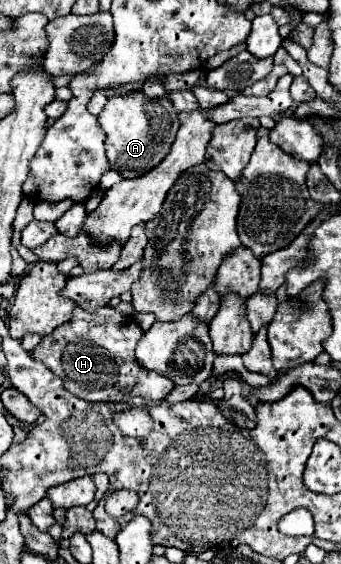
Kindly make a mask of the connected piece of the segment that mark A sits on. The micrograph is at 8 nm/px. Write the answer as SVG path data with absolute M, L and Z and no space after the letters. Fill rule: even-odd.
M134 89L108 97L106 107L98 115L98 123L106 133L106 155L110 169L118 171L124 179L140 177L154 169L170 151L170 145L180 127L178 113L170 99L148 99L144 91Z

